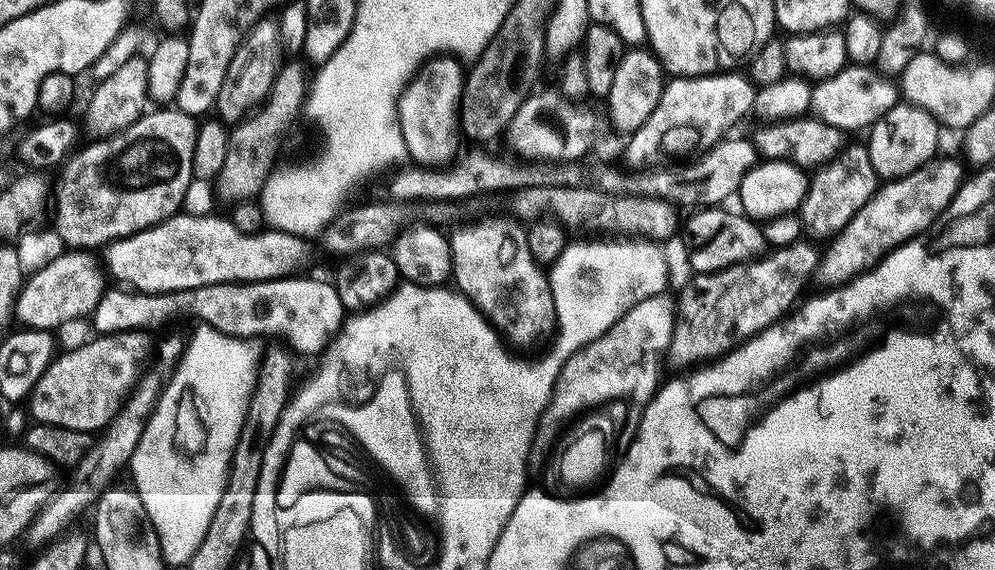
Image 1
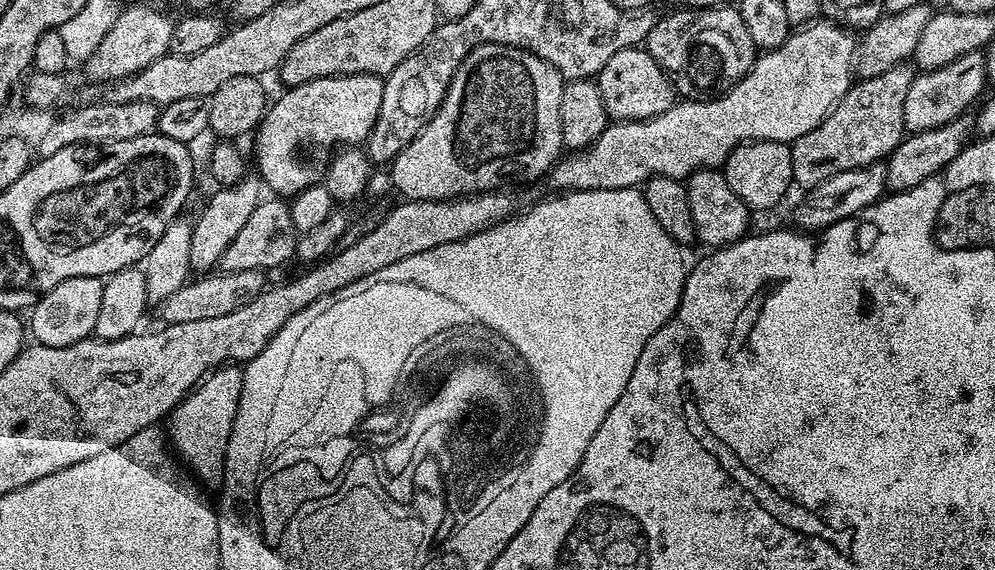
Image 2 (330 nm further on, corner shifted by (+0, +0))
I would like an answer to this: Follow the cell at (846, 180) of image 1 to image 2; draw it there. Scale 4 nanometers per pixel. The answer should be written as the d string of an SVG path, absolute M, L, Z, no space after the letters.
M902 63L886 70L886 74L853 83L823 122L814 126L810 134L792 141L792 179L797 185L809 190L834 174L866 167L891 156L906 135L904 107L914 75L908 67Z

